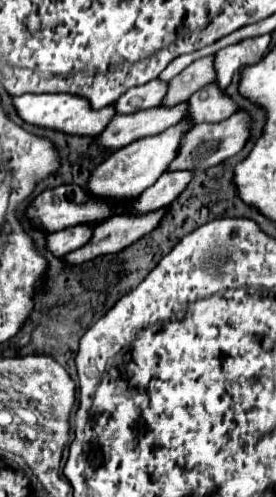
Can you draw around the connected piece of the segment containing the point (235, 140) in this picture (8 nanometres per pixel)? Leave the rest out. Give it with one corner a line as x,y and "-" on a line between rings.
237,112
227,120
221,120
217,124
197,124
181,138
181,150
177,150
177,156
173,158
173,164
169,164
167,172
175,170
207,170
211,166
217,166
219,162
231,158
237,154
249,138
249,116
245,112

